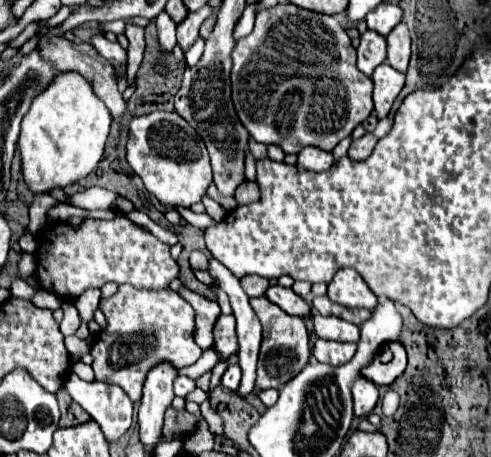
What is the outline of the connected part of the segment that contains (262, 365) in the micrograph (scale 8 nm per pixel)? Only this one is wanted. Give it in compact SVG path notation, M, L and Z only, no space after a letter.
M265 296L261 298L251 298L251 306L255 314L259 316L263 324L263 342L261 342L261 354L257 362L257 384L255 392L267 390L267 388L281 388L287 384L295 374L303 370L303 366L309 362L311 350L309 350L309 336L303 318L291 316L283 312L277 304L269 302Z

